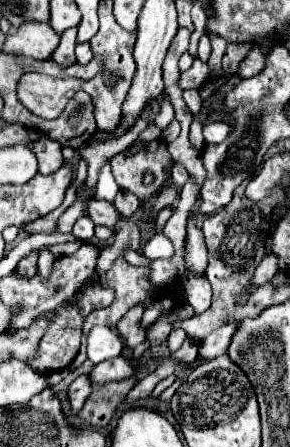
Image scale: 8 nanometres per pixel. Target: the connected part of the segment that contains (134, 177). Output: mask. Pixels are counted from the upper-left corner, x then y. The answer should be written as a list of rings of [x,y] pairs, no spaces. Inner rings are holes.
[[[159,144],[159,152],[149,146],[139,150],[137,154],[117,154],[111,158],[113,176],[117,186],[123,190],[133,192],[139,200],[149,200],[151,196],[159,194],[159,188],[165,184],[165,168],[171,168],[171,154],[163,144]],[[145,172],[153,172],[153,184],[145,186],[143,176]]]

